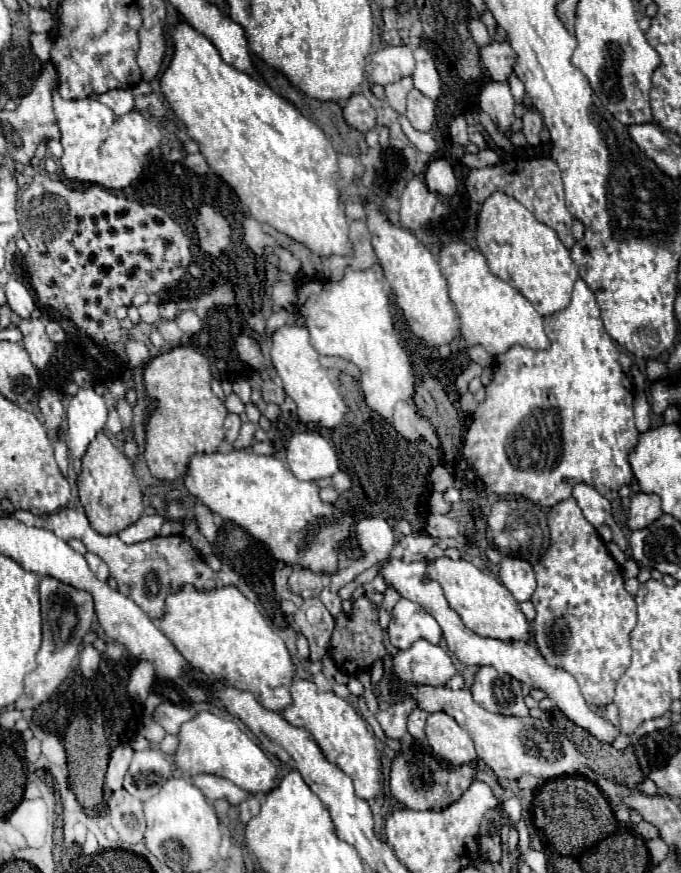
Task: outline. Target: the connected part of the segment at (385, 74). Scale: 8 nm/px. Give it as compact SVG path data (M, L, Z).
M385 46L371 56L371 80L375 84L391 84L415 70L413 50L409 46Z

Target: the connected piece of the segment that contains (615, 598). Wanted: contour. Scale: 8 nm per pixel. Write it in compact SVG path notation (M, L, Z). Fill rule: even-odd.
M567 498L551 508L547 514L551 528L551 546L541 562L535 564L537 590L531 598L537 618L533 620L535 644L539 652L551 664L581 664L581 692L589 704L605 706L613 700L615 684L631 664L629 634L637 624L637 606L633 596L623 588L623 570L607 552L603 540L597 536L595 526L591 526L577 502Z

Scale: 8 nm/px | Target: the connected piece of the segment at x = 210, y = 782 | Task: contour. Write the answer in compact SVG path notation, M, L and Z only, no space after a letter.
M197 774L191 778L191 782L209 798L209 800L219 800L219 798L225 798L229 804L237 806L241 804L249 792L237 788L233 782L225 780L225 778L219 778L219 776L211 776L211 774Z

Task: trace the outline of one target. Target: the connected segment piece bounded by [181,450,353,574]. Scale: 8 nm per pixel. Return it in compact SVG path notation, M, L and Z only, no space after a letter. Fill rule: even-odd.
M229 450L229 452L197 452L189 458L187 472L183 474L185 490L195 496L201 504L205 504L211 512L219 514L223 520L231 520L245 528L255 540L263 542L277 560L287 564L301 564L303 568L315 572L337 572L339 566L339 546L351 532L353 518L349 514L341 514L331 504L321 502L319 488L315 482L297 480L285 462L275 456L259 456L247 450Z

